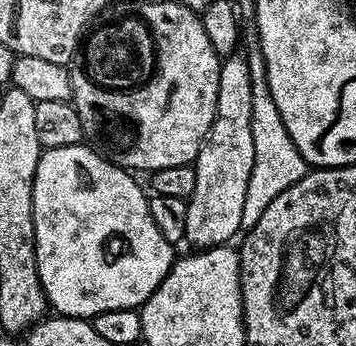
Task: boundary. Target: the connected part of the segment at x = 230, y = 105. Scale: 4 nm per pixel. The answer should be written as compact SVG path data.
M241 53L227 55L219 62L220 85L216 93L216 113L214 124L202 143L198 158L192 166L196 173L196 189L192 189L187 202L188 229L185 242L194 249L204 247L220 247L231 242L230 239L237 231L243 230L242 218L244 217L244 197L248 194L248 177L252 177L252 105L256 101L254 95L254 75L250 72L250 63Z

